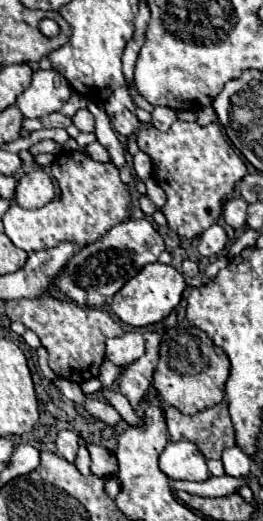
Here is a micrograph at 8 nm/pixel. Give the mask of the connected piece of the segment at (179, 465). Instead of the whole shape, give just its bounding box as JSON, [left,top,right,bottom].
[160,442,210,482]

